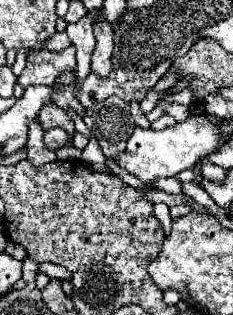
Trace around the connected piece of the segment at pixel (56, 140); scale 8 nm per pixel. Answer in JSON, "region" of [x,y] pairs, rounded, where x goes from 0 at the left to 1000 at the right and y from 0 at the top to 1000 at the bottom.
{"region":[[[210,406],[210,413],[193,413],[185,451],[193,451],[193,463],[202,463],[210,476],[236,476],[236,470],[262,470],[270,457],[305,451],[305,438],[313,438],[313,432],[296,432],[270,406]]]}

